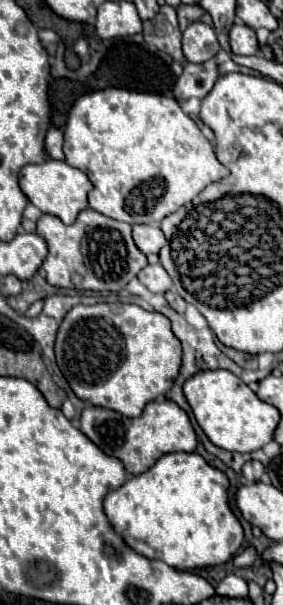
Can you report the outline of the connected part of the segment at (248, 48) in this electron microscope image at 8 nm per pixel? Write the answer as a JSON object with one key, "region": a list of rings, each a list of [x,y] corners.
{"region":[[[244,23],[234,25],[230,29],[230,47],[232,47],[232,53],[238,53],[238,55],[256,55],[260,51],[254,29]]]}

